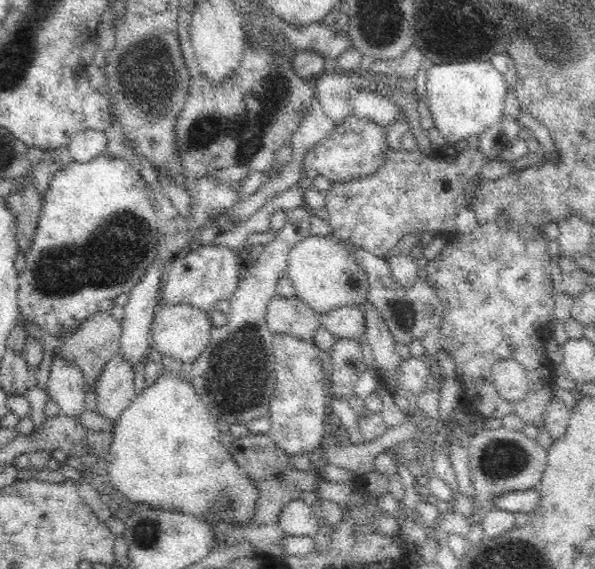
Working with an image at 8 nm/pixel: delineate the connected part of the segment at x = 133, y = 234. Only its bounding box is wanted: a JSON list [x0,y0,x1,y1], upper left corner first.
[18,154,160,338]

